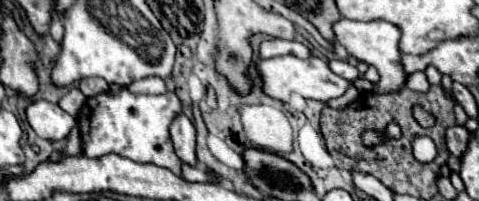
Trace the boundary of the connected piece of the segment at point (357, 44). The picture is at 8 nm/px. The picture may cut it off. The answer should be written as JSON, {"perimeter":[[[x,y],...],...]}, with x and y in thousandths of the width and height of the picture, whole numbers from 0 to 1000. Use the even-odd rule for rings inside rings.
{"perimeter":[[[712,90],[708,109],[695,119],[695,159],[699,159],[699,199],[729,259],[729,279],[737,279],[749,308],[762,308],[770,328],[783,328],[791,348],[793,398],[781,428],[783,468],[825,458],[846,428],[846,368],[837,338],[837,259],[833,259],[837,159],[829,129],[820,129],[804,100],[749,109],[749,100]]]}

